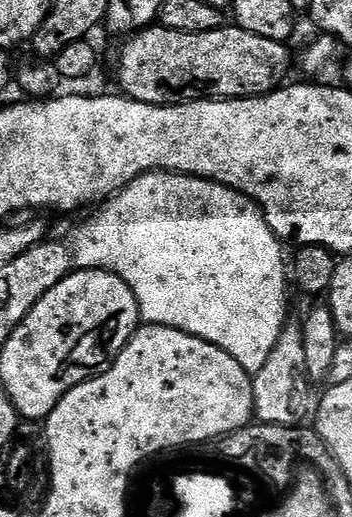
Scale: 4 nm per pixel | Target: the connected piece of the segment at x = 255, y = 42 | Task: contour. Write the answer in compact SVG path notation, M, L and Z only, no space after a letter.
M152 26L126 37L120 44L123 45L115 56L115 76L123 87L120 88L122 95L146 104L178 104L200 98L266 96L288 79L287 71L291 68L291 56L284 41L261 38L261 34L253 34L238 26L224 26L208 32L178 32Z

